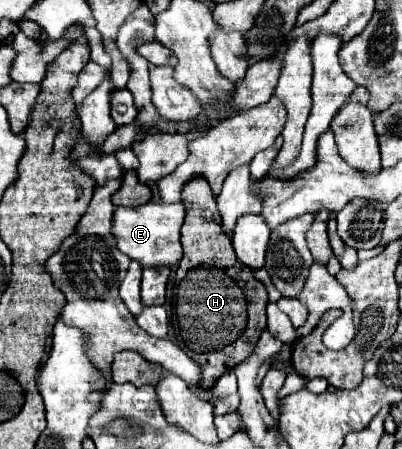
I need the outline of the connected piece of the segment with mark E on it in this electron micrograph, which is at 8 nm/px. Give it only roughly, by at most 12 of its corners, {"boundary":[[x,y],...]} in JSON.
{"boundary":[[182,203],[114,211],[118,249],[146,265],[182,259]]}

